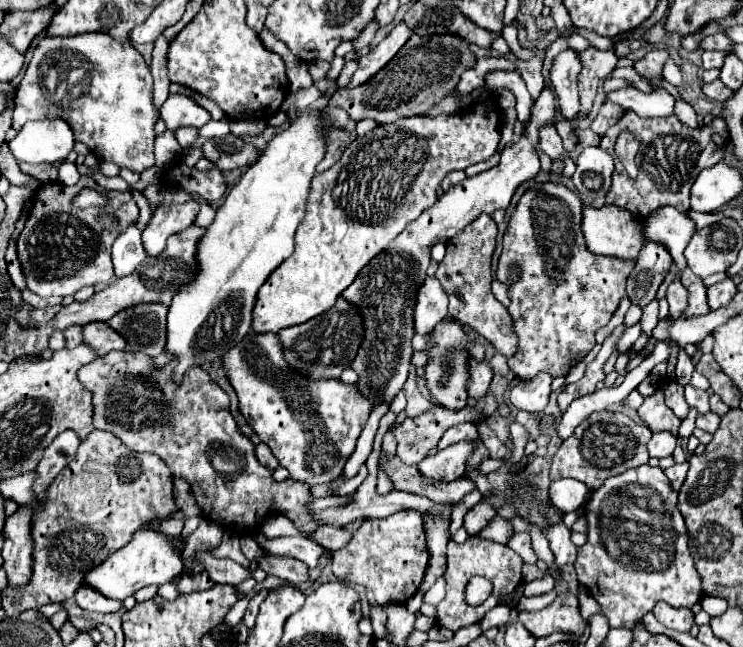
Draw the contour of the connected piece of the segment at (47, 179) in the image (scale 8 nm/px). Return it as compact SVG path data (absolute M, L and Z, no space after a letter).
M18 163L18 165L20 165L20 171L22 173L32 175L32 177L36 177L42 183L52 183L58 177L58 169L54 165L50 165L50 163L40 163L40 165L34 165L34 163Z

